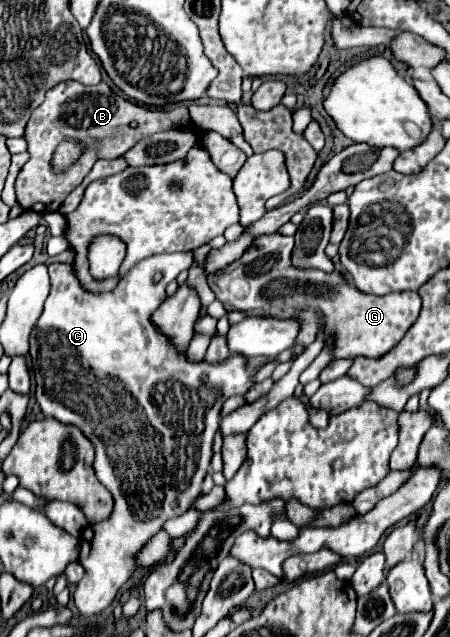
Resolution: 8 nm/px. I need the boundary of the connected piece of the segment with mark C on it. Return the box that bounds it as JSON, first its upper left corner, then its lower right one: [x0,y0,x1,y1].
[29,252,261,616]

